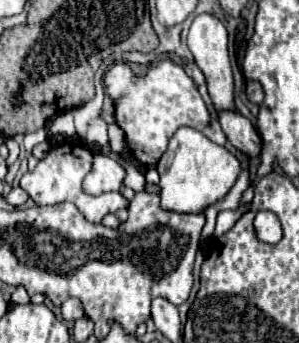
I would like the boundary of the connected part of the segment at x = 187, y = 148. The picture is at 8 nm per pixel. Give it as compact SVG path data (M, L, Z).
M179 127L169 141L167 151L157 163L159 171L159 197L161 209L175 213L205 213L209 205L225 199L229 189L235 185L241 163L239 159L221 145L215 145L201 131L193 127Z

